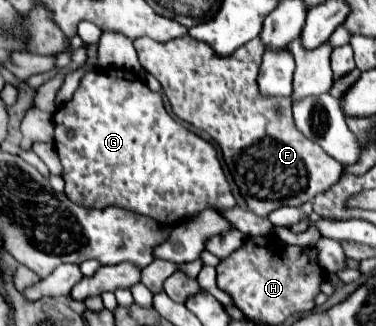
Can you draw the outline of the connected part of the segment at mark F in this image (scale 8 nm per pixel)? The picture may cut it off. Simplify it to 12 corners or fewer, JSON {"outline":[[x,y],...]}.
{"outline":[[260,37],[220,59],[134,39],[174,115],[206,131],[248,211],[300,207],[342,165],[260,95]]}

